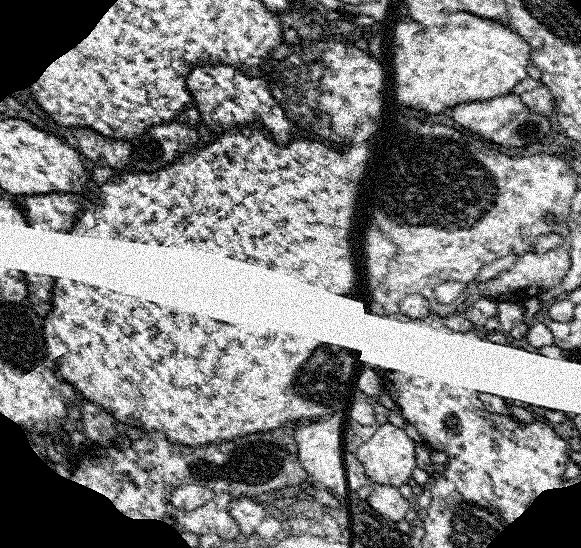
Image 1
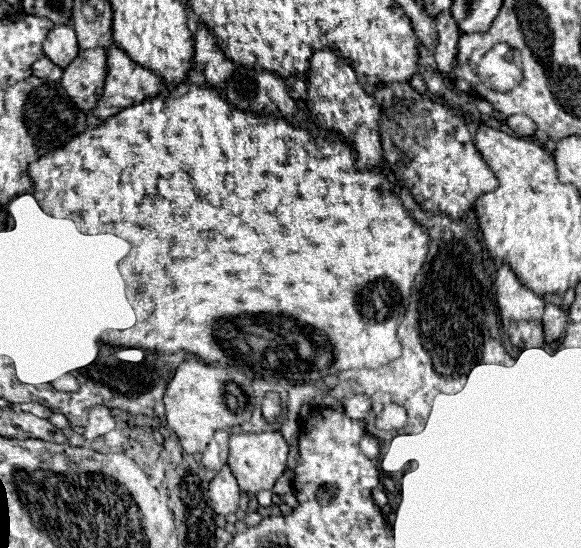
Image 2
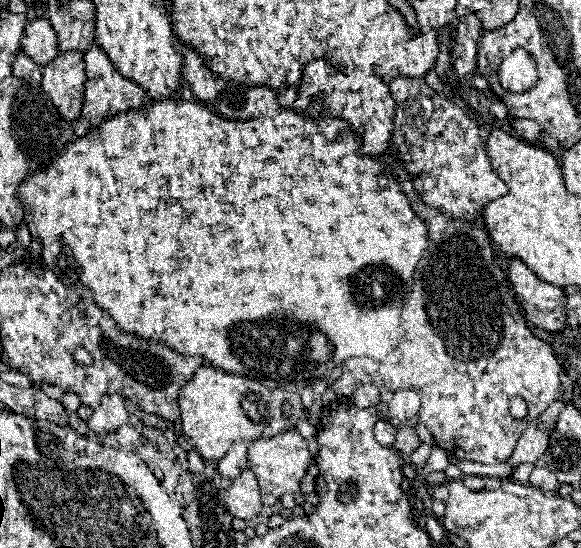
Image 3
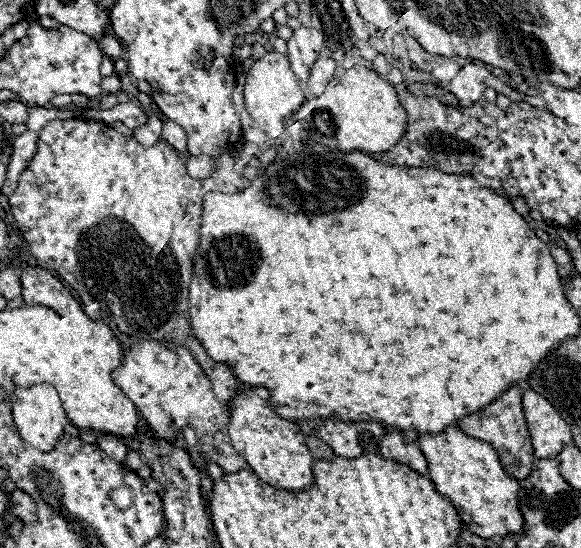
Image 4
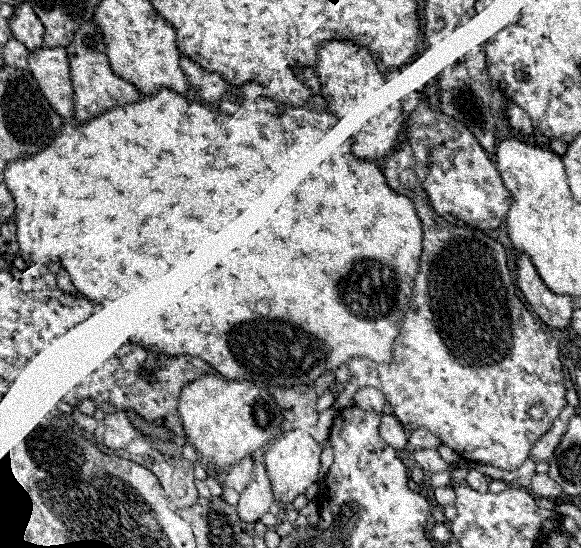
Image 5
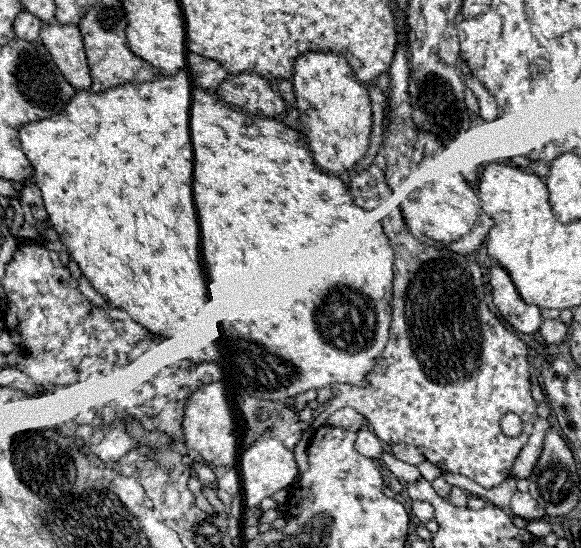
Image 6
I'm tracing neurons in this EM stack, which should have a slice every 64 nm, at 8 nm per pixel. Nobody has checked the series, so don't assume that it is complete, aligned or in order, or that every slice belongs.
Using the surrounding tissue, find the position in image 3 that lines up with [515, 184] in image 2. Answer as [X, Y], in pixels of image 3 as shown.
[522, 193]

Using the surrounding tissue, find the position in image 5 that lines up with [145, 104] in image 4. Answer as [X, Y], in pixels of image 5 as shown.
[417, 471]

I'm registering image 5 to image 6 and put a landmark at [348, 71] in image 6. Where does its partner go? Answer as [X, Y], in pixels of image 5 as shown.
[369, 61]

